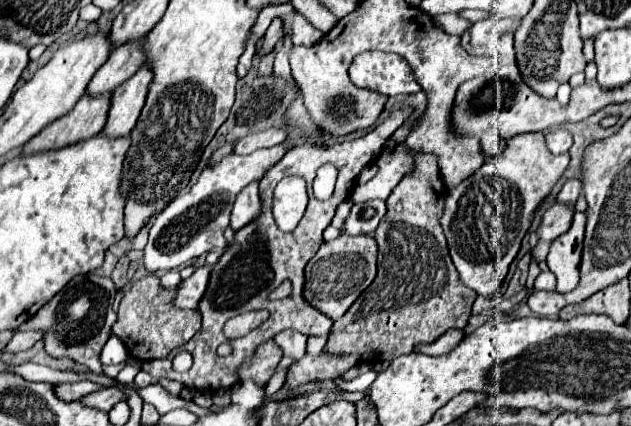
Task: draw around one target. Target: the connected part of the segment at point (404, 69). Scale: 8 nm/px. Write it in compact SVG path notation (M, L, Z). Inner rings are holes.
M367 51L357 55L349 67L349 77L355 87L377 91L385 97L421 91L411 67L395 53Z

